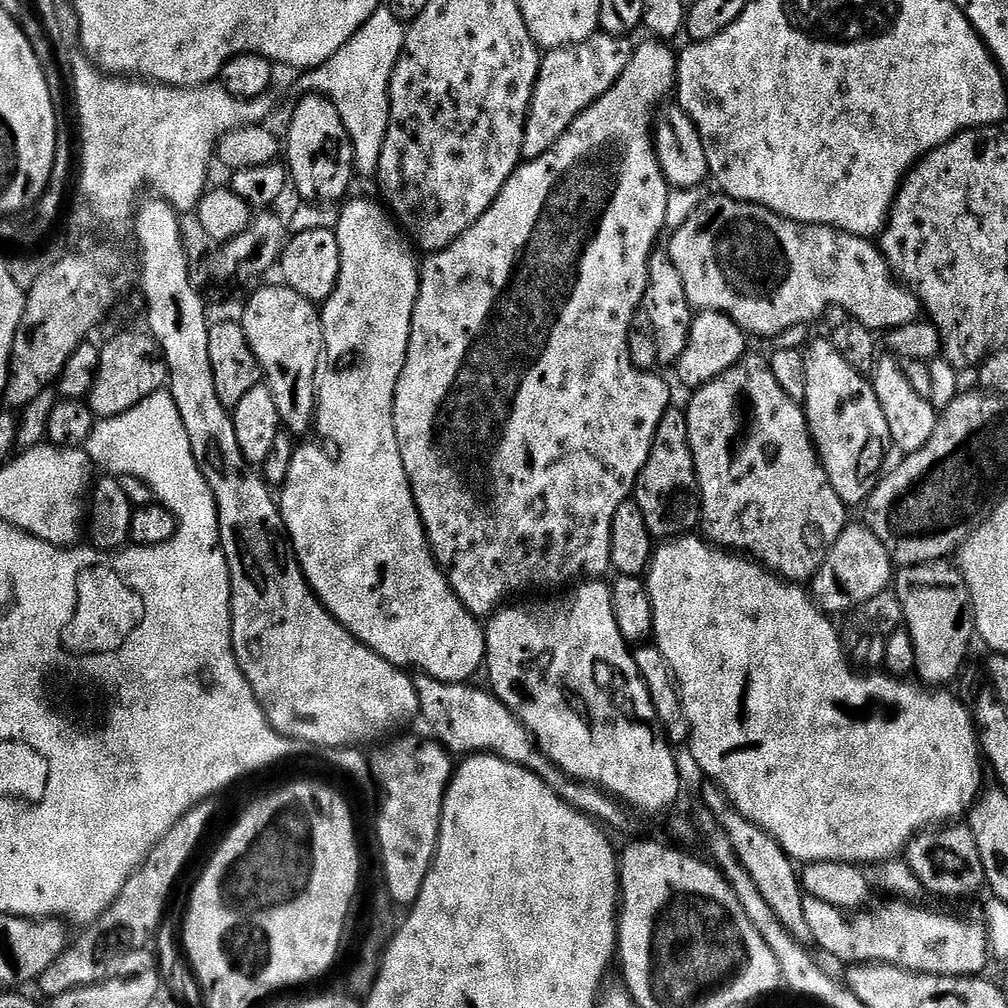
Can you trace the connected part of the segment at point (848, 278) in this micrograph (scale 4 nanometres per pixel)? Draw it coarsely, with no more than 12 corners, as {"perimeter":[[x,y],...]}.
{"perimeter":[[709,195],[671,233],[693,309],[753,337],[920,300],[871,239]]}

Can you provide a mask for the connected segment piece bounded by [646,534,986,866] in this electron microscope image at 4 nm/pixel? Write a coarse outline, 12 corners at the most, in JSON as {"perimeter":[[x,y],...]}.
{"perimeter":[[661,543],[687,751],[801,865],[985,787],[969,705],[865,674],[807,587]]}

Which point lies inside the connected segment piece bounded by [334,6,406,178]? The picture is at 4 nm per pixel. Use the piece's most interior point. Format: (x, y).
(371, 55)

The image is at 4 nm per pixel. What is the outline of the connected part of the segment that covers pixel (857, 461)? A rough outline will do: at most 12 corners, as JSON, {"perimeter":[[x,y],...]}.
{"perimeter":[[820,338],[802,401],[845,506],[863,505],[890,452],[871,383]]}

